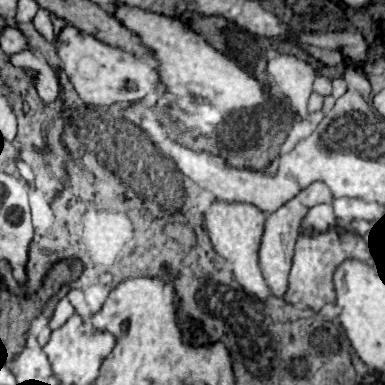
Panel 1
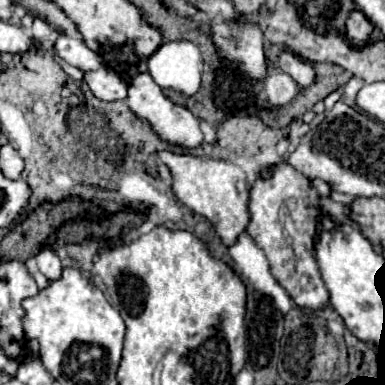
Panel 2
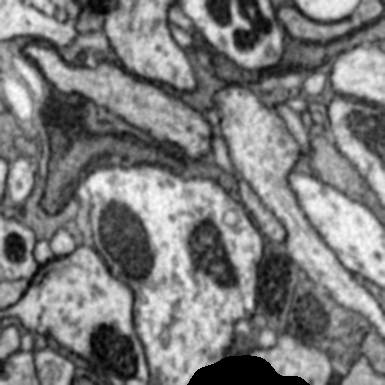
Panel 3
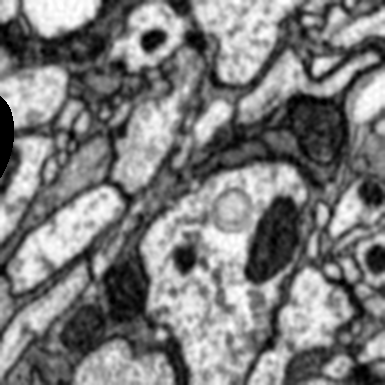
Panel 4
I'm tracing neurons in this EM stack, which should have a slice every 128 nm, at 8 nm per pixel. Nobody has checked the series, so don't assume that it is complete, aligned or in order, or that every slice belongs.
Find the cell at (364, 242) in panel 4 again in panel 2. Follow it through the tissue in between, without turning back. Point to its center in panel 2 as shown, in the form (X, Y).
(4, 285)

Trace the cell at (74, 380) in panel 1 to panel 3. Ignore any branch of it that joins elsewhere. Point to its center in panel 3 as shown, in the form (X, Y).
(73, 299)

